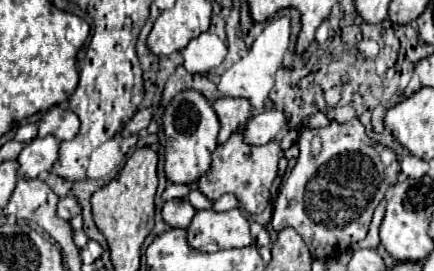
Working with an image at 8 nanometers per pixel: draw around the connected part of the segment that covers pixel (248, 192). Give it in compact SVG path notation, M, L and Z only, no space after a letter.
M240 131L232 133L230 139L224 145L218 145L212 153L212 165L206 175L198 179L198 189L210 199L216 201L224 193L234 193L240 207L244 207L248 213L260 213L268 205L270 199L270 187L274 183L276 171L278 171L278 159L282 157L282 149L278 141L270 141L262 147L248 147L240 139Z

